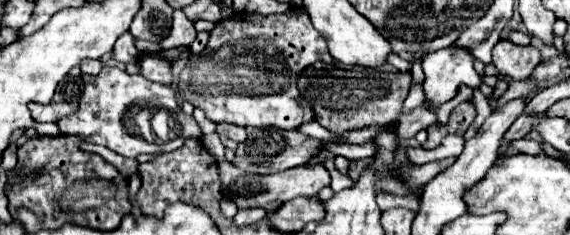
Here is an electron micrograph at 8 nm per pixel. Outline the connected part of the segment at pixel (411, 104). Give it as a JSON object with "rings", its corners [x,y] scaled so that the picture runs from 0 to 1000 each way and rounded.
{"rings":[[[726,362],[726,370],[719,370],[719,396],[716,396],[712,430],[709,430],[705,489],[709,489],[709,481],[719,481],[719,464],[737,455],[740,438],[744,438],[744,387],[740,387],[740,362]]]}

